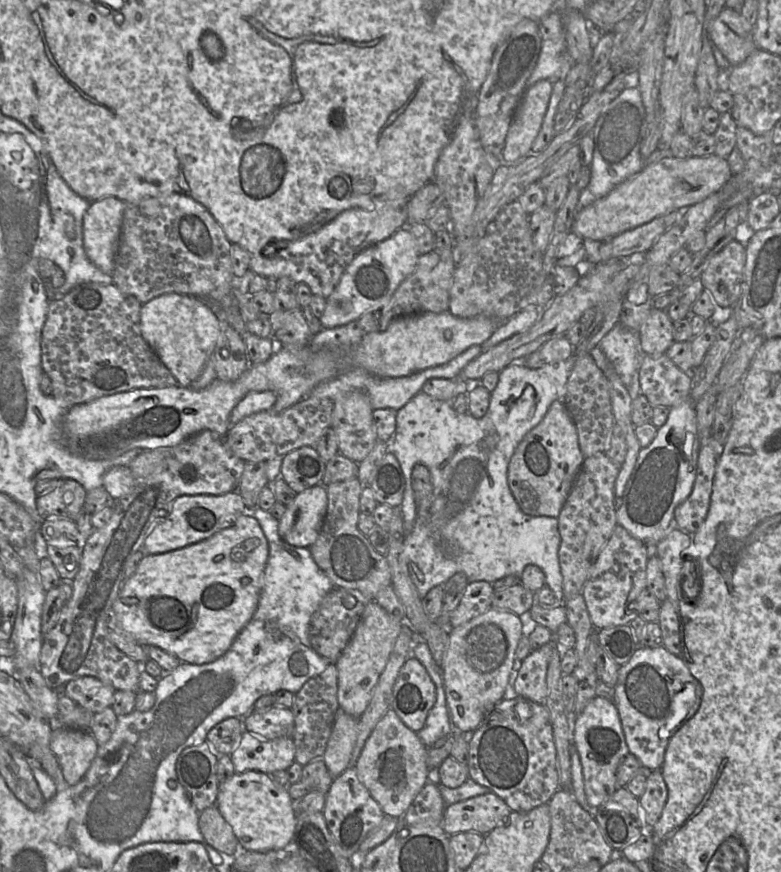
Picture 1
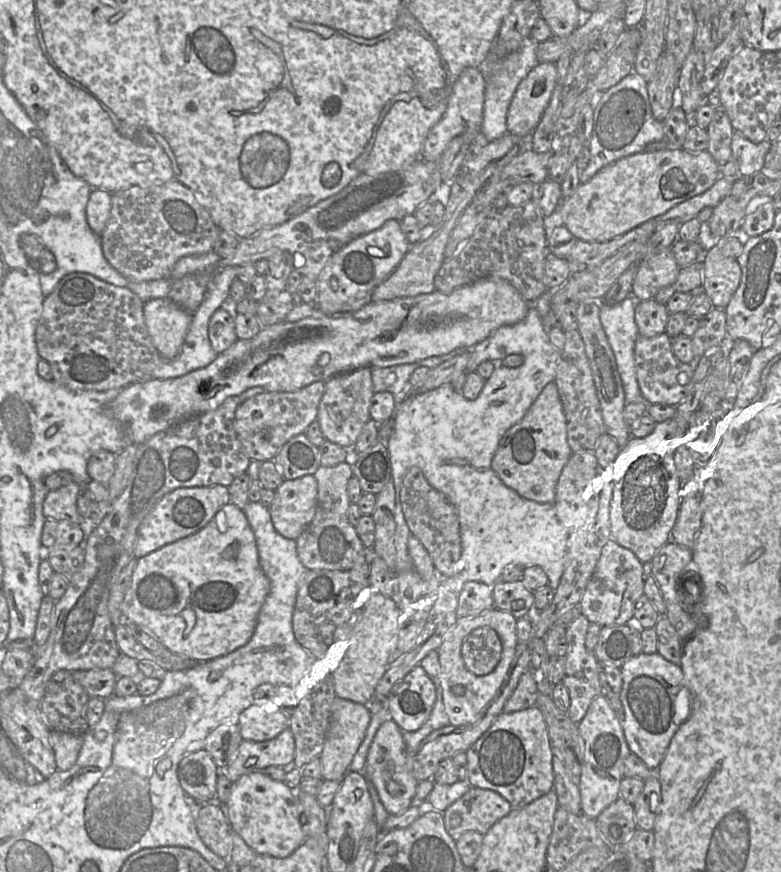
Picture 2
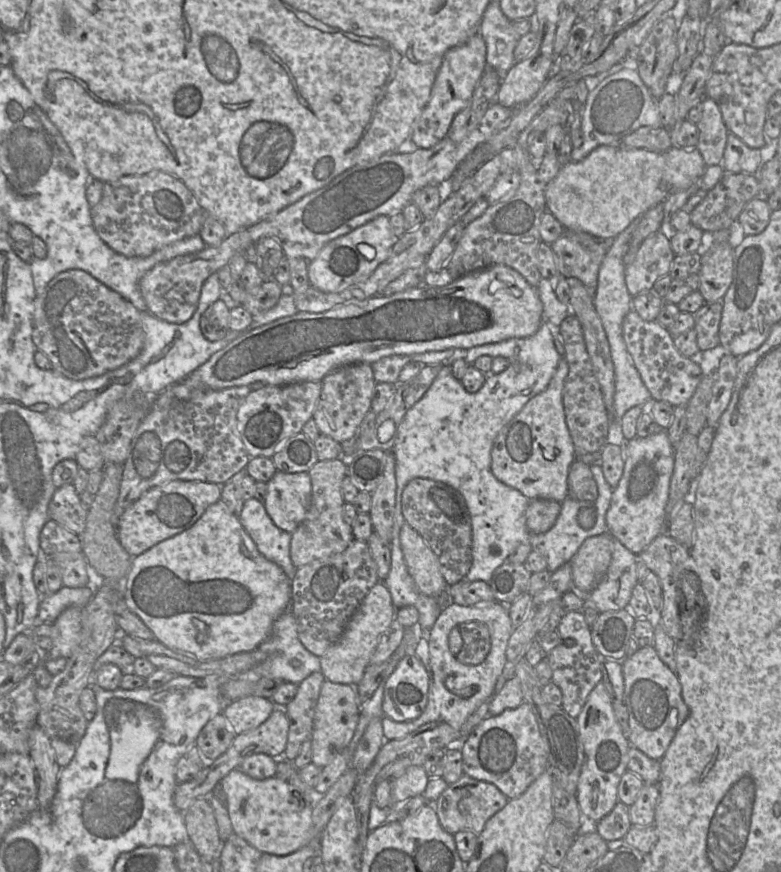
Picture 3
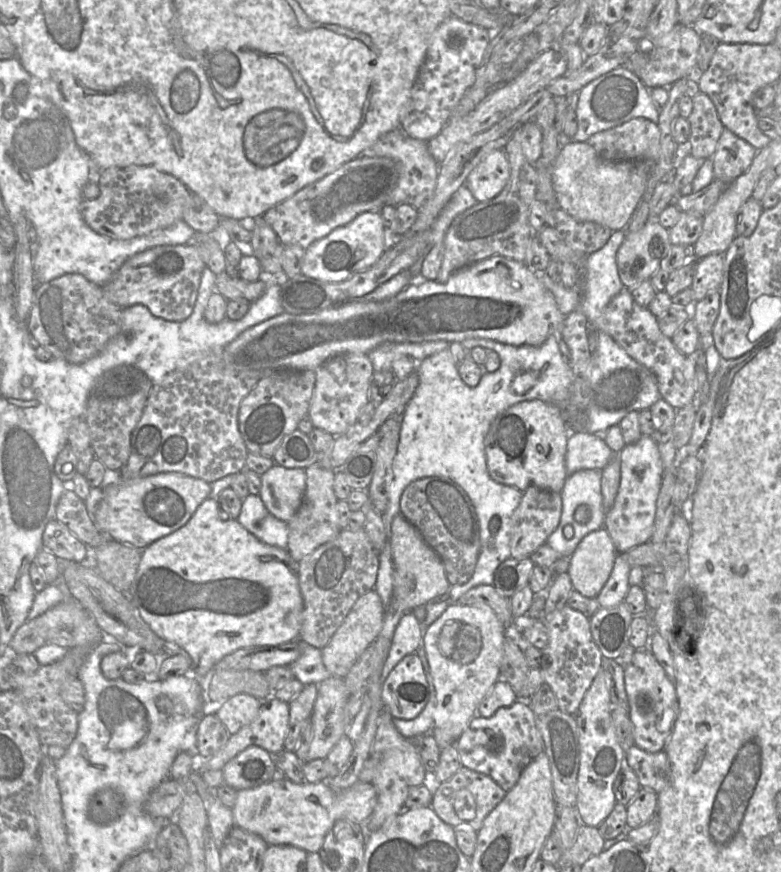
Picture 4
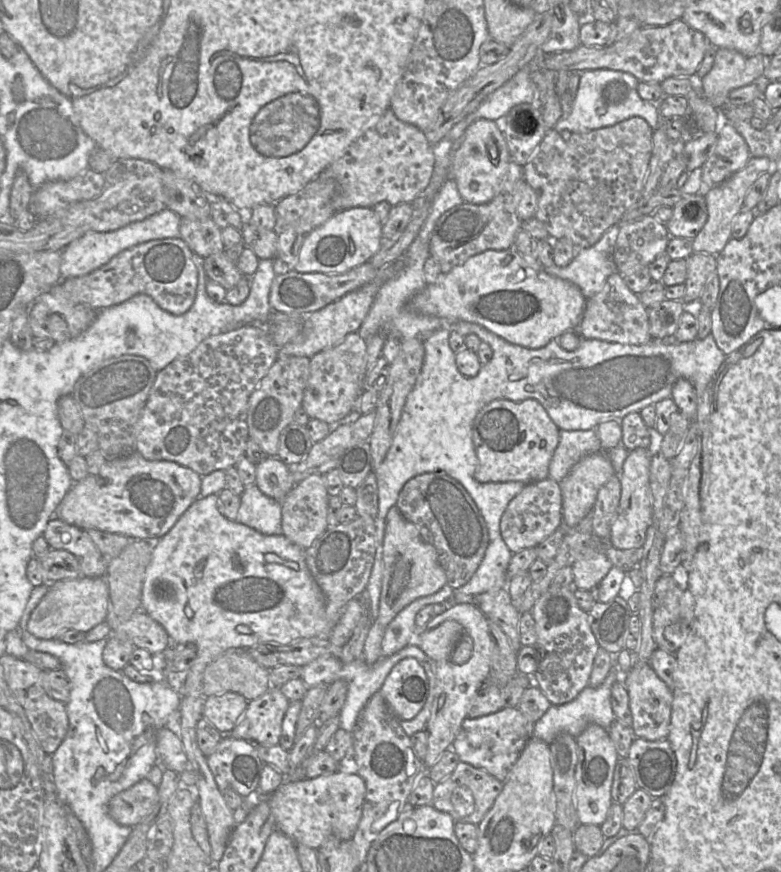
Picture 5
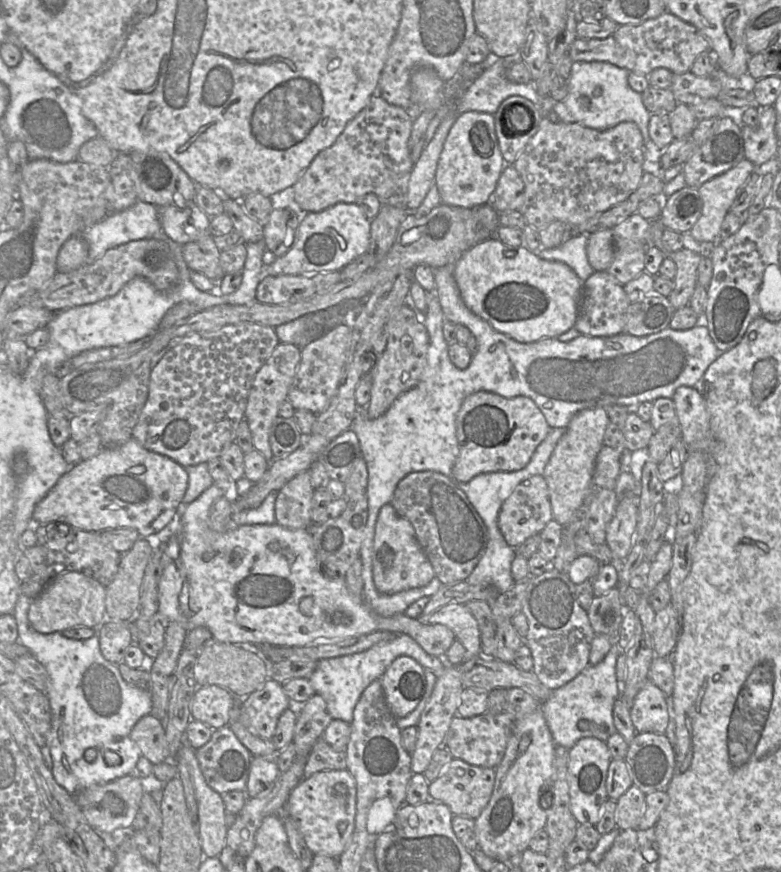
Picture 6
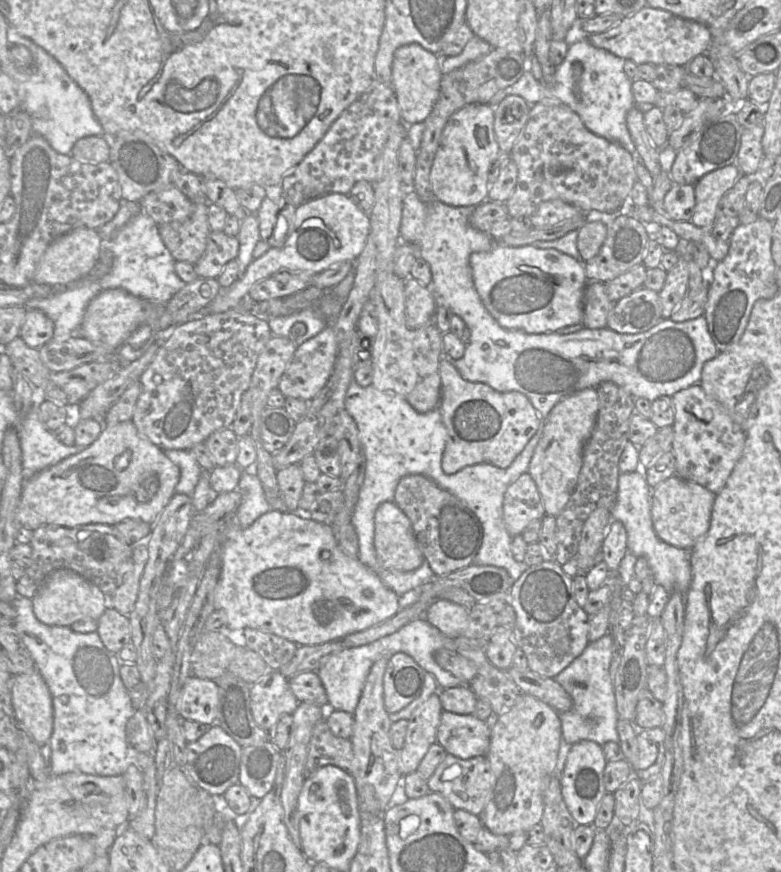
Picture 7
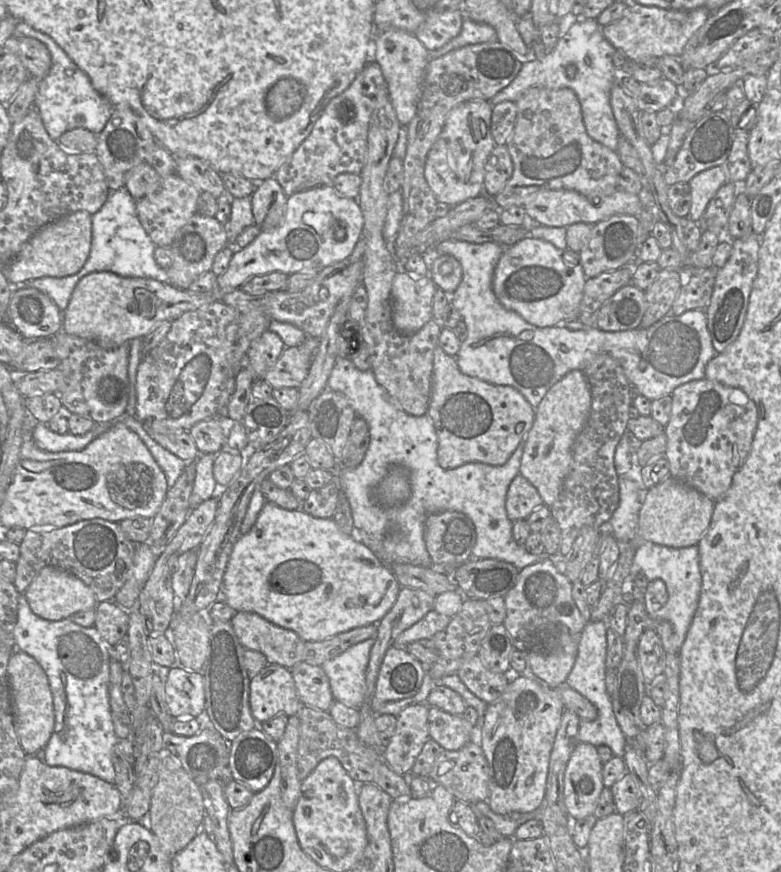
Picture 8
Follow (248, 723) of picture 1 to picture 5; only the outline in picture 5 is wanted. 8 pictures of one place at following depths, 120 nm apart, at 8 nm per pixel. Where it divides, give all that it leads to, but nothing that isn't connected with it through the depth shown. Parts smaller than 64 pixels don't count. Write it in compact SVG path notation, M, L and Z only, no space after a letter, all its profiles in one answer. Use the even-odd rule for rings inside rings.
M236 692L206 697L203 716L209 719L222 734L229 734L244 715L248 700Z

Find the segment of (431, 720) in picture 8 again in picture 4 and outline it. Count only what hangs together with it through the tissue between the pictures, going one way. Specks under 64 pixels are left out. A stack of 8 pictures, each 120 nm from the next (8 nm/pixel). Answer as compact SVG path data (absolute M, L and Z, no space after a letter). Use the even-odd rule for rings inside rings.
M525 702L499 708L491 717L474 716L455 742L462 766L490 776L506 792L517 783L523 769L543 750L536 715Z

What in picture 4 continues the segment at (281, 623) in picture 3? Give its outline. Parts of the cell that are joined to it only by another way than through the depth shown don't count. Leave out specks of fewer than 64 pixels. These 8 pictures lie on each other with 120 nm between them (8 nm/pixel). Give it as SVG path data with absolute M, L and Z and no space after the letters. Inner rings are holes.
M299 641L300 656L289 667L294 678L302 684L319 684L331 677L330 672L325 667L321 650L304 641Z

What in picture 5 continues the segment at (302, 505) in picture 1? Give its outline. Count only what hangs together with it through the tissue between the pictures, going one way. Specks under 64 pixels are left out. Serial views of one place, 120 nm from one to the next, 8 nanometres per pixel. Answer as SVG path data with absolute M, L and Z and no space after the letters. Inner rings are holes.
M267 456L256 465L255 484L263 494L282 502L297 483L283 461L277 457Z

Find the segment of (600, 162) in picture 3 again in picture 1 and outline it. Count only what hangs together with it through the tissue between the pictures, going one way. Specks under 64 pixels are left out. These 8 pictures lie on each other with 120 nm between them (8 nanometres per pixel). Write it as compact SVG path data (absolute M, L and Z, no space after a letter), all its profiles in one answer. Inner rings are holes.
M715 154L680 159L666 156L645 165L641 171L618 184L605 197L578 211L572 232L584 239L606 241L620 233L648 223L673 210L685 210L718 192L732 178L727 159Z

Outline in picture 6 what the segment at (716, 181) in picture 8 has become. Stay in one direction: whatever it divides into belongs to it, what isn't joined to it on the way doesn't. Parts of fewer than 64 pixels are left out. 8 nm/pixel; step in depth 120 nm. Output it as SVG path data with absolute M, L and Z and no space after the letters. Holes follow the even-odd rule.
M747 159L726 172L708 180L699 189L702 210L689 234L698 243L716 243L722 222L738 190L745 184L755 166Z

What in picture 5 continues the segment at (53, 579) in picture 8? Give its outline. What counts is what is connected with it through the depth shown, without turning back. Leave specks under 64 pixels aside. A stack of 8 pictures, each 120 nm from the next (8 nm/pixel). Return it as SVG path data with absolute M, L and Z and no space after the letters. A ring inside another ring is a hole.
M81 577L48 584L48 592L28 620L27 631L34 637L51 640L67 630L87 633L105 622L110 606L109 587L105 578Z

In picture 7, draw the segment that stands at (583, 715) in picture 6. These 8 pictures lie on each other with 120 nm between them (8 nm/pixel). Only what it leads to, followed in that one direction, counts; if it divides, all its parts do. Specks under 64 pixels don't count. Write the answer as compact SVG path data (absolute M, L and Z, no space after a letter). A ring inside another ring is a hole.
M607 633L600 639L589 642L584 651L554 679L572 699L572 707L565 712L558 712L561 721L563 740L573 745L582 740L590 740L603 746L606 742L619 743L616 699L613 682L610 677L610 664L613 652L613 638Z

